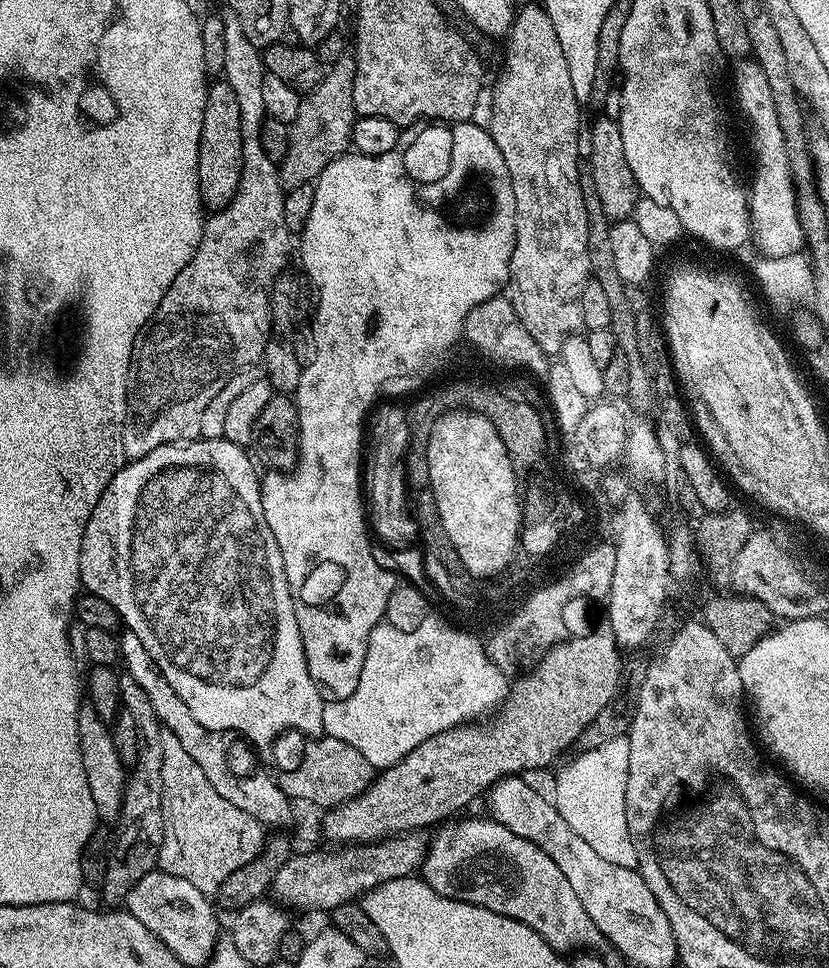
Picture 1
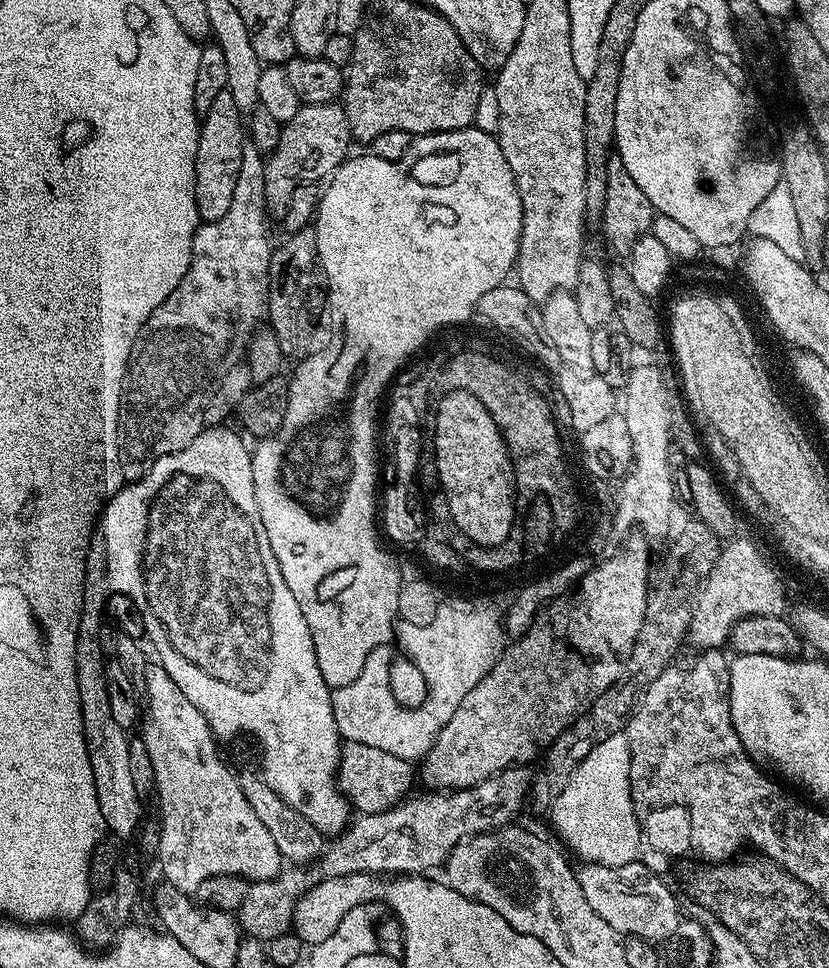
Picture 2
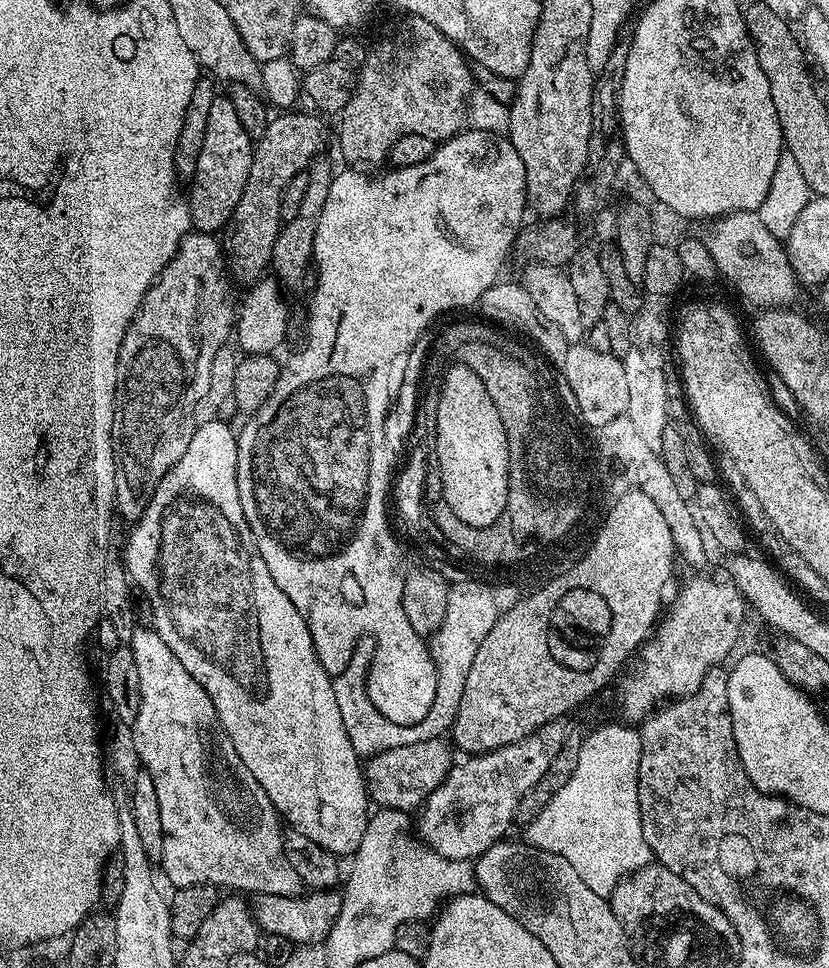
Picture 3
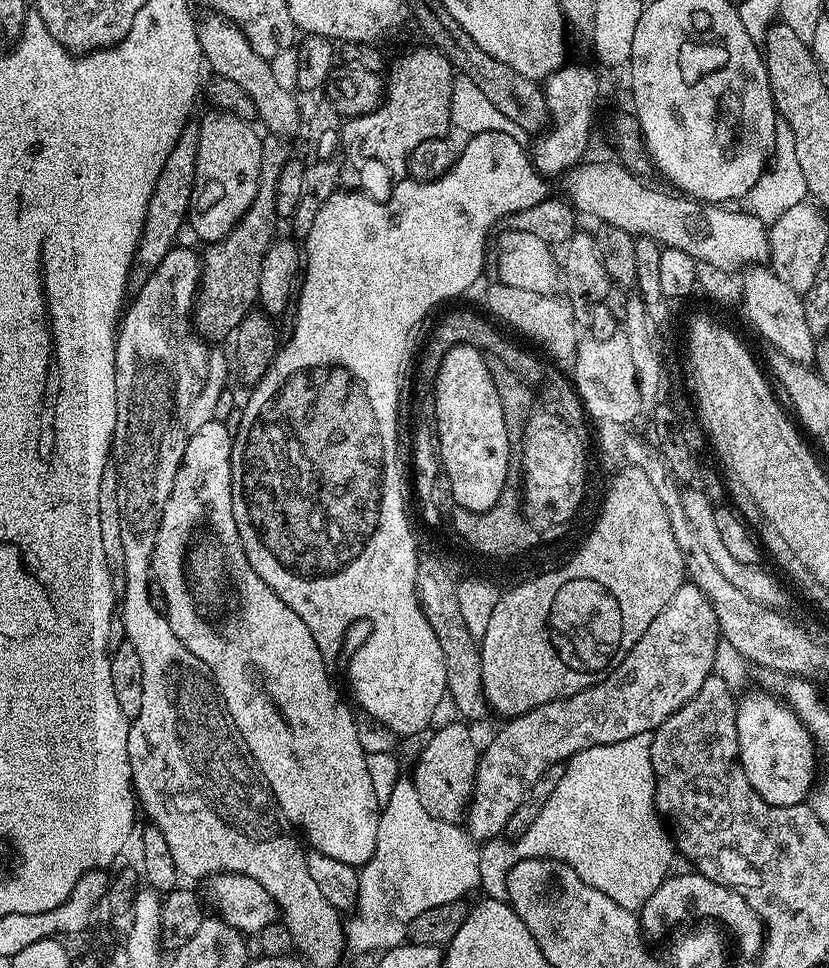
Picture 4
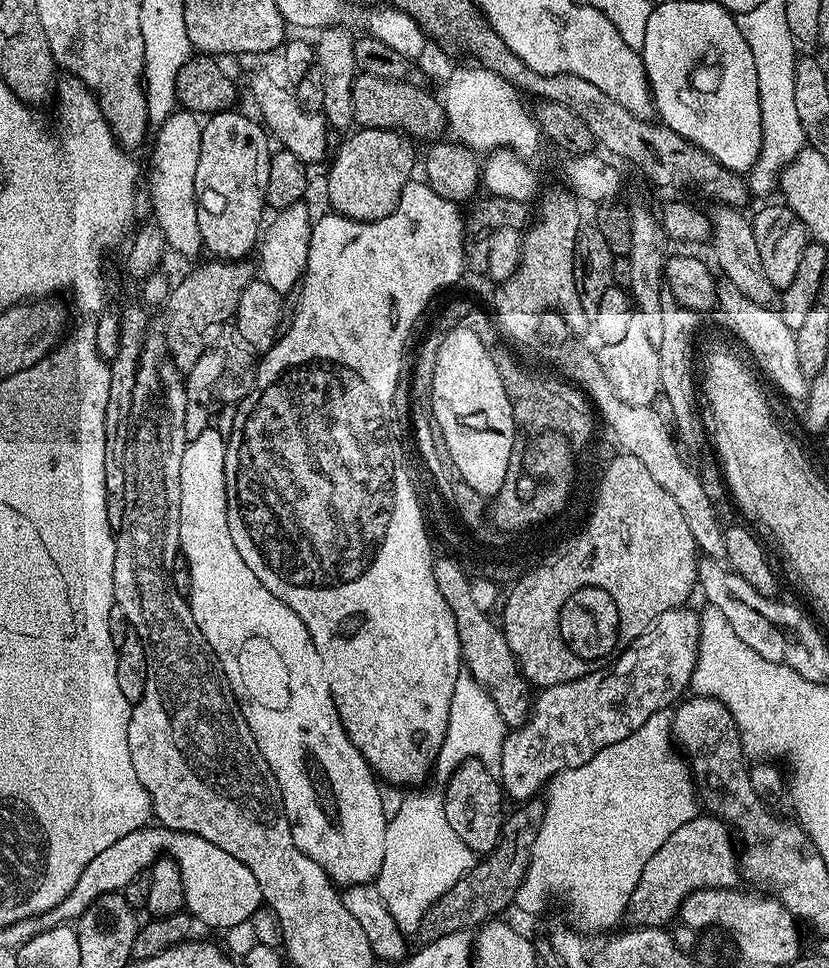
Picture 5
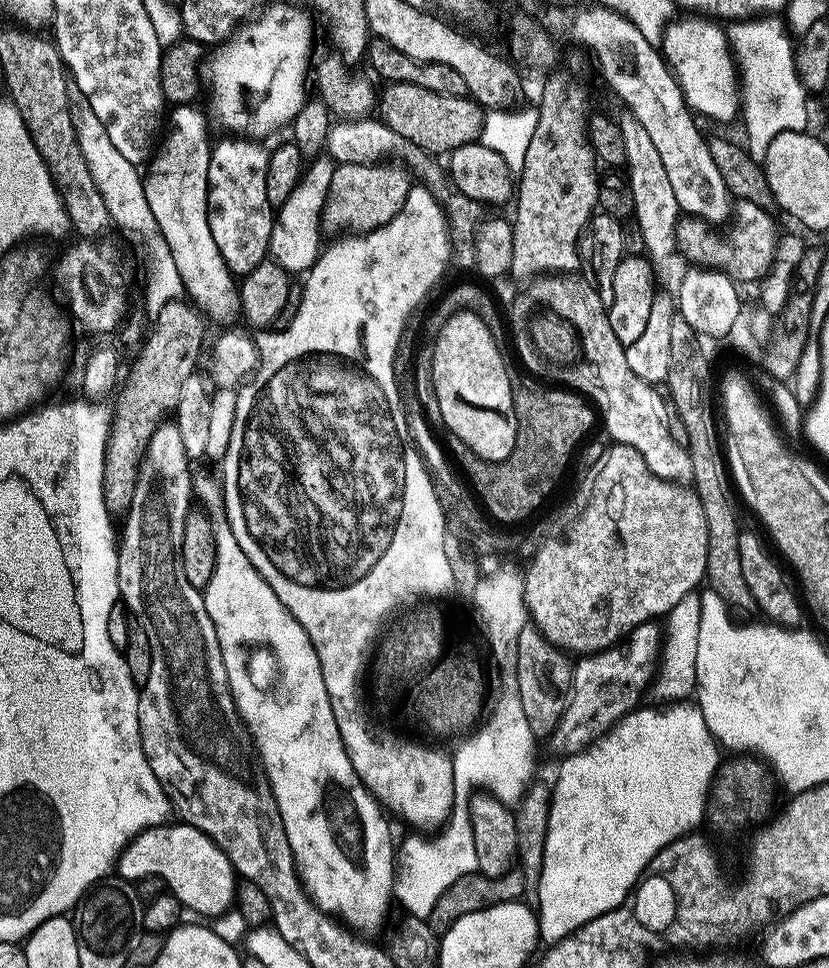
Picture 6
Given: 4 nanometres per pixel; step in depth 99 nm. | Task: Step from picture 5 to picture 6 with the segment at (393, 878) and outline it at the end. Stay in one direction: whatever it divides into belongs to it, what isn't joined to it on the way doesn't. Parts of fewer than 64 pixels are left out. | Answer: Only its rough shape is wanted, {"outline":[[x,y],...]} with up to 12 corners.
{"outline":[[469,793],[433,840],[408,836],[395,853],[394,896],[427,918],[458,878],[478,869]]}

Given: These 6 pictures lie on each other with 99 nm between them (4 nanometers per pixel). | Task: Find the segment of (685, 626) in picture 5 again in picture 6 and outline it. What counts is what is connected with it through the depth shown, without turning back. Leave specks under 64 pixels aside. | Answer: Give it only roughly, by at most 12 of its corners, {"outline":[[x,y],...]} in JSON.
{"outline":[[662,628],[575,661],[554,733],[584,751],[641,707]]}

